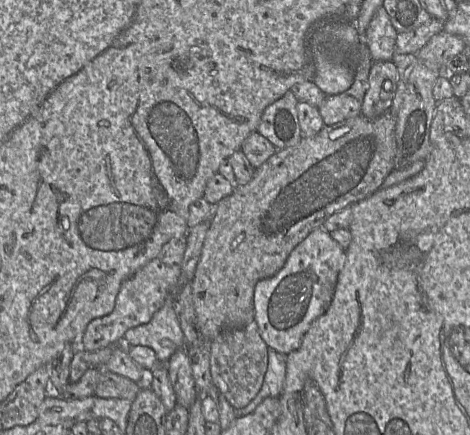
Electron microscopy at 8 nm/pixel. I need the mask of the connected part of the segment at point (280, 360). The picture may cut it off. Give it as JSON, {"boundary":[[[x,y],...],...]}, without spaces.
{"boundary":[[[268,347],[268,367],[262,387],[255,398],[247,406],[235,410],[237,417],[253,412],[267,397],[279,397],[285,382],[286,356],[287,354],[279,353]]]}

